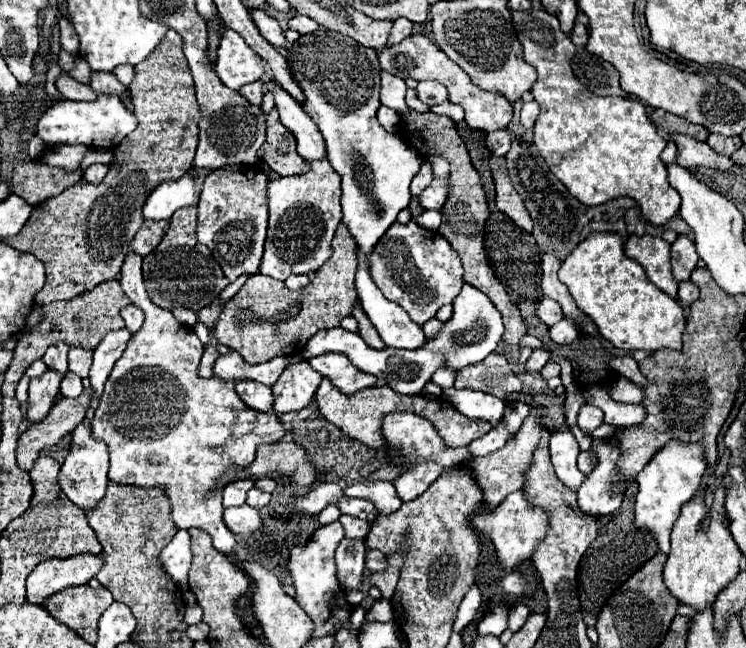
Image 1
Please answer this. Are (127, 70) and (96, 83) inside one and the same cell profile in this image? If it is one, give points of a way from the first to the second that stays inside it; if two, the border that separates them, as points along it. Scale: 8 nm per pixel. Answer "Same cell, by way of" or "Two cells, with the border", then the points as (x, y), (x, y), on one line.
Two cells, with the border (111, 72), (111, 74), (114, 74), (116, 76), (116, 79), (120, 83), (122, 83), (124, 87), (127, 88)

